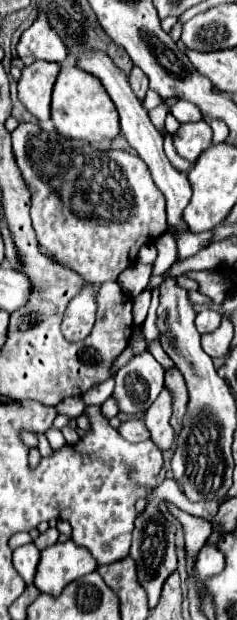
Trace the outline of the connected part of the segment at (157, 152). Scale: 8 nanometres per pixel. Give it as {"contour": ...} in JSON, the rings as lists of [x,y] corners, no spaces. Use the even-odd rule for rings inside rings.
{"contour":[[[85,51],[85,55],[79,55],[77,59],[77,67],[85,69],[87,73],[93,73],[101,79],[101,83],[105,85],[111,101],[115,103],[117,111],[119,111],[119,117],[121,117],[121,129],[123,129],[123,135],[127,137],[129,145],[137,151],[137,155],[147,163],[153,179],[155,179],[155,185],[161,187],[161,193],[165,195],[167,199],[167,221],[169,225],[173,225],[177,229],[177,249],[179,249],[179,257],[177,259],[187,259],[191,255],[195,255],[197,251],[201,251],[205,245],[209,245],[212,242],[213,230],[205,231],[195,235],[187,229],[187,225],[183,223],[181,219],[181,213],[183,209],[187,207],[189,199],[191,199],[191,189],[189,189],[189,179],[187,179],[187,173],[183,171],[177,171],[165,151],[163,151],[163,135],[155,129],[155,125],[151,123],[149,119],[149,113],[147,109],[141,105],[141,101],[133,95],[133,89],[129,87],[129,77],[113,63],[113,59],[105,53],[105,51]]]}

